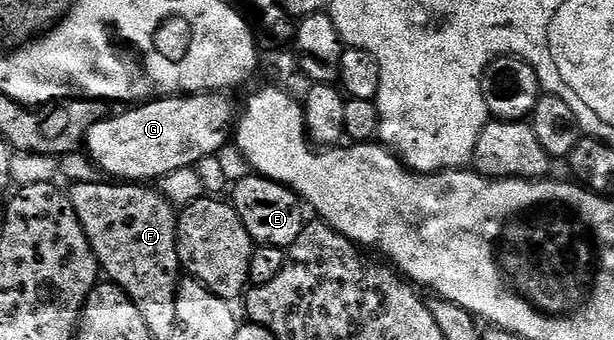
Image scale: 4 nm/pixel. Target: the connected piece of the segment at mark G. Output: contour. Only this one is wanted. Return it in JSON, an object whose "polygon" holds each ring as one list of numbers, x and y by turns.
{"polygon":[[198,93,195,95,181,95,179,97,161,97,159,99,153,99,137,104,129,113,120,113,115,115,109,115,104,120,99,121,93,129,88,133,88,140,86,142,86,152,89,157,96,163,96,168,101,174,109,173,109,178,115,179,120,183,152,183,157,179,163,179,170,175,170,171,178,171,179,169,190,169,199,166,199,161,204,161,207,157,215,158,219,154,220,150,225,145,229,144,230,138,234,133,234,113,232,117,232,105,227,101,227,96,224,93]]}

